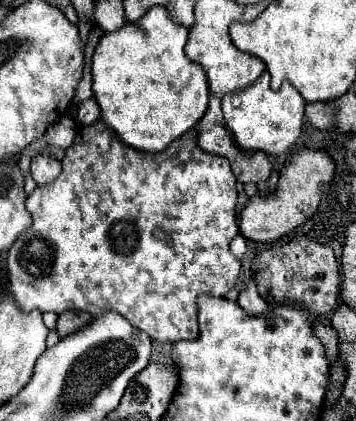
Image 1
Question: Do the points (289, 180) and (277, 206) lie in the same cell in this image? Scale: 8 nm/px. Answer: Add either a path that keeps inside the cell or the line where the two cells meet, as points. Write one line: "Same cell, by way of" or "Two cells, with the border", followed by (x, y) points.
Same cell, by way of (294, 201)

